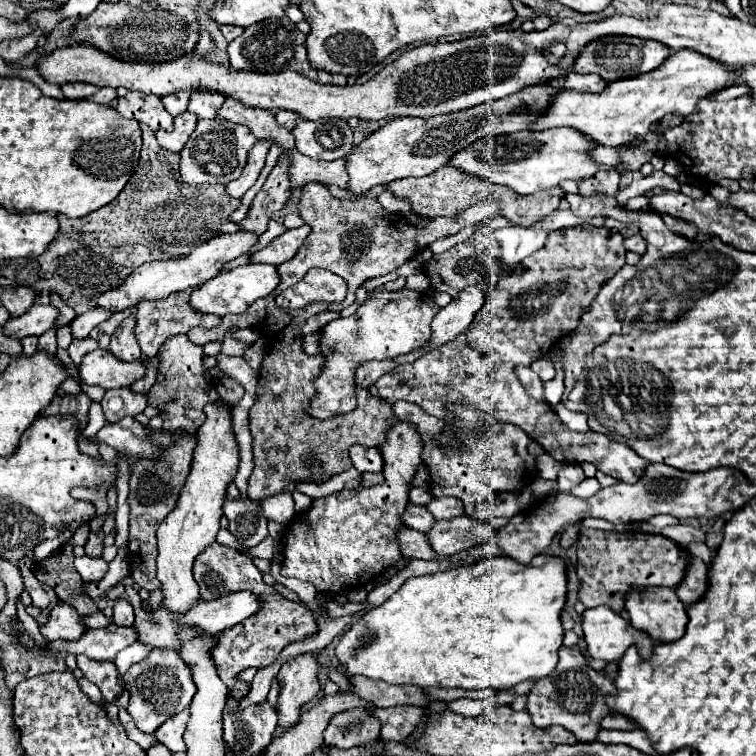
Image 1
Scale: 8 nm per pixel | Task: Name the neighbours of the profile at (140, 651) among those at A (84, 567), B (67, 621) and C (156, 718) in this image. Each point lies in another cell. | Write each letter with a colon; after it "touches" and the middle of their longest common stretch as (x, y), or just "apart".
A: apart
B: apart
C: touches (130, 667)

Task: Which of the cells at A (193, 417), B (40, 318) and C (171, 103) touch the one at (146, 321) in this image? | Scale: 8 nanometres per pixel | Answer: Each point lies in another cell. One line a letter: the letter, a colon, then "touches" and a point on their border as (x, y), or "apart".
A: touches (169, 337)
B: apart
C: apart

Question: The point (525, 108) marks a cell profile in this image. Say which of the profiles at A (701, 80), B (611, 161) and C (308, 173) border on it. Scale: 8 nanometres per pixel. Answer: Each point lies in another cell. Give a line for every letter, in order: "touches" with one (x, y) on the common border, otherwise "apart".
A: touches (546, 109)
B: apart
C: touches (347, 172)

